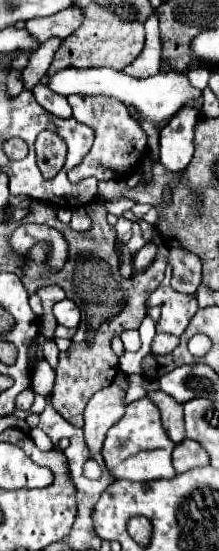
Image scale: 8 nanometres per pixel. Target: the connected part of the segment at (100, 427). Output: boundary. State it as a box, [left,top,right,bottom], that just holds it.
[84,378,124,458]

